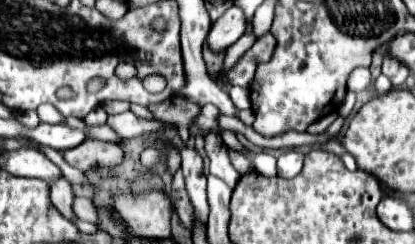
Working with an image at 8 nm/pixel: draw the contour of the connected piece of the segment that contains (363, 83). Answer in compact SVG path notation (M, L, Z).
M364 67L354 69L354 71L350 73L350 77L348 77L348 89L350 89L350 91L356 91L356 93L364 91L370 83L372 83L370 69L364 69Z

